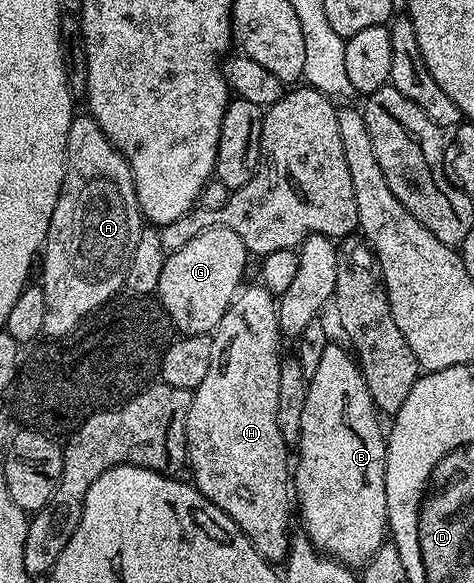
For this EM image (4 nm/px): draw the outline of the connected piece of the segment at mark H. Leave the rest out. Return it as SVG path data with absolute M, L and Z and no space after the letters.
M244 286L216 325L211 340L211 360L205 381L195 388L187 414L187 463L193 485L213 505L217 505L249 537L249 541L272 565L286 560L293 530L293 491L289 486L287 442L277 429L277 385L279 384L279 308L276 296L266 287Z

